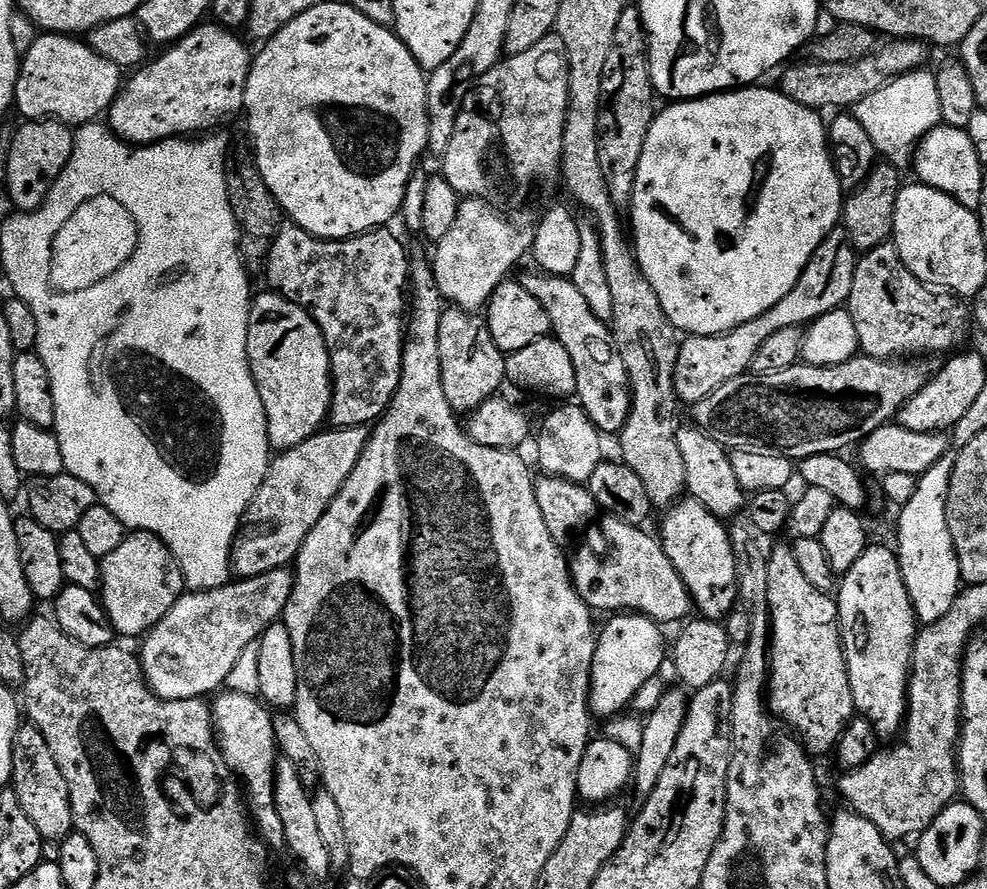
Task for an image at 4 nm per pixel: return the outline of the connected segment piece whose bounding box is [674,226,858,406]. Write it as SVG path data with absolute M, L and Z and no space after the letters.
M838 226L826 237L822 246L814 250L806 270L802 270L798 282L794 282L794 290L790 290L782 302L770 306L766 314L758 314L758 318L720 336L688 336L680 345L678 362L674 366L677 401L681 405L695 406L702 402L702 398L710 398L718 386L726 386L726 382L745 375L751 369L754 354L762 342L766 342L778 330L786 330L786 326L807 326L836 308L844 308L854 286L857 259L858 253L850 242L848 231Z

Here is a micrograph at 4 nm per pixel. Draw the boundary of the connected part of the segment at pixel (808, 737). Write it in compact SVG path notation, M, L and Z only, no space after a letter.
M791 543L777 546L767 553L768 615L770 617L770 675L766 680L766 703L773 716L781 722L788 720L787 727L802 741L809 753L831 753L836 741L854 719L856 707L850 694L848 667L844 661L844 642L840 638L840 612L829 593L810 586L806 574L802 574L794 559Z

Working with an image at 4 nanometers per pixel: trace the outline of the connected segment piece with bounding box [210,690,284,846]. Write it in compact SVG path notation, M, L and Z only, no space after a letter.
M227 690L221 691L211 701L210 707L220 752L246 789L246 804L258 829L259 839L265 845L283 845L282 818L278 818L274 802L274 769L278 749L272 725L273 713L257 697Z

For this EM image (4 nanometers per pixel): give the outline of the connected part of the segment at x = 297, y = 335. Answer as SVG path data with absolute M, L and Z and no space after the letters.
M265 290L252 301L246 346L248 365L258 386L262 406L266 410L269 445L276 450L293 448L306 442L306 438L310 438L315 432L321 431L328 419L328 408L332 405L332 363L326 342L312 315L284 296Z

